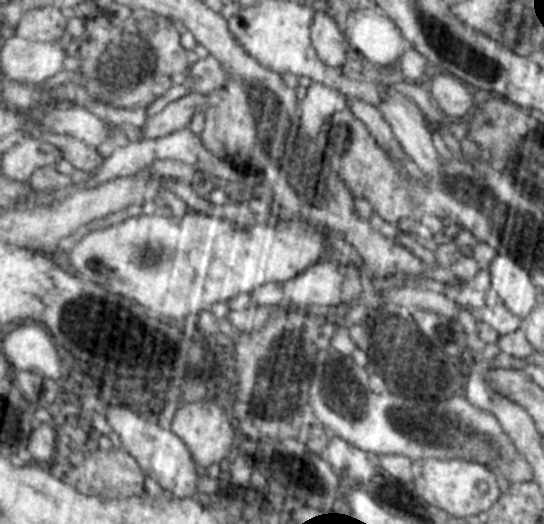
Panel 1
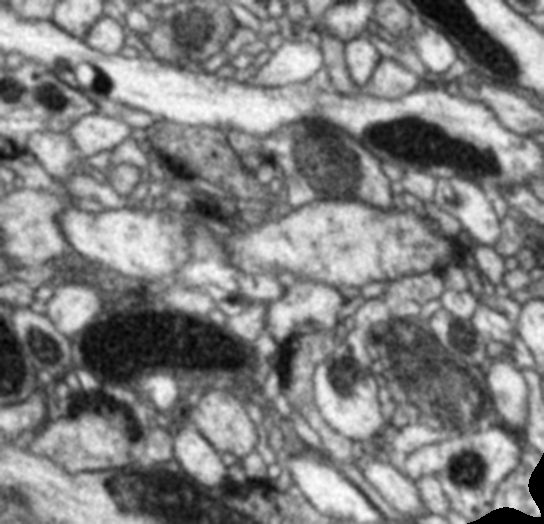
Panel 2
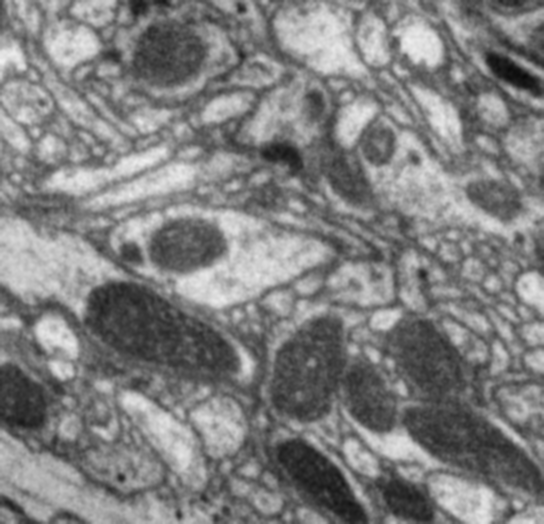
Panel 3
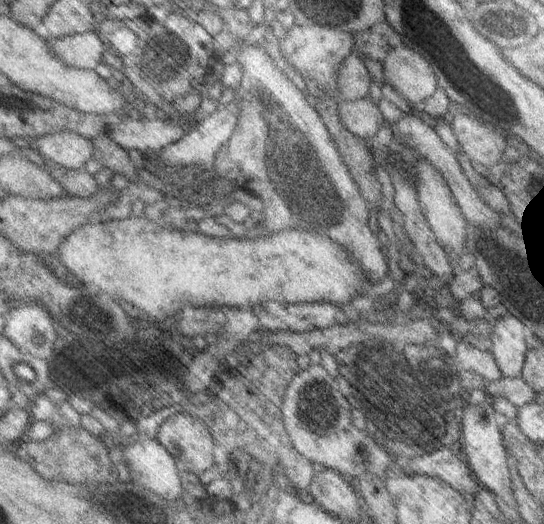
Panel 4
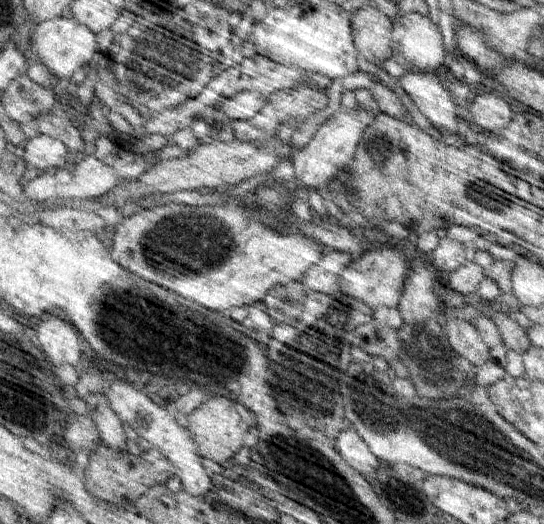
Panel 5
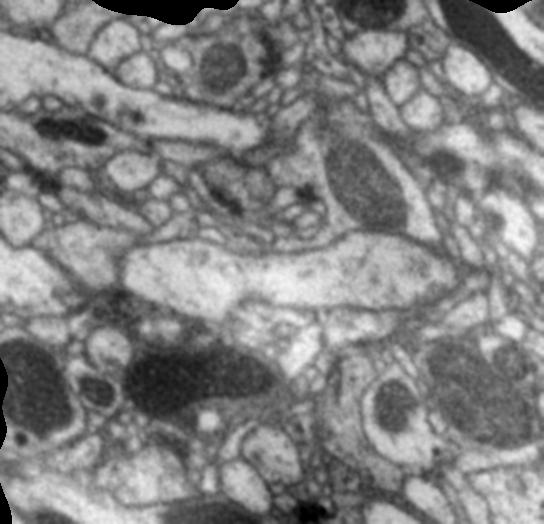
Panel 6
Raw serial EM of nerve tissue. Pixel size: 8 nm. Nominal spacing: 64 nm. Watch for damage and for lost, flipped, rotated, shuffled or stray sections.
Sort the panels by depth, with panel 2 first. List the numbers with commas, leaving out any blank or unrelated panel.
2, 6, 4, 1, 3, 5

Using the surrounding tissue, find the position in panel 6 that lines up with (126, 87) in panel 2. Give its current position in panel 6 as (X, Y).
(163, 121)

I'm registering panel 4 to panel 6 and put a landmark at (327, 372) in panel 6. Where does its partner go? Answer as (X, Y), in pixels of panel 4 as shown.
(250, 365)

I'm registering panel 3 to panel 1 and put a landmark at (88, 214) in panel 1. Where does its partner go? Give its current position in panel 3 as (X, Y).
(123, 199)

